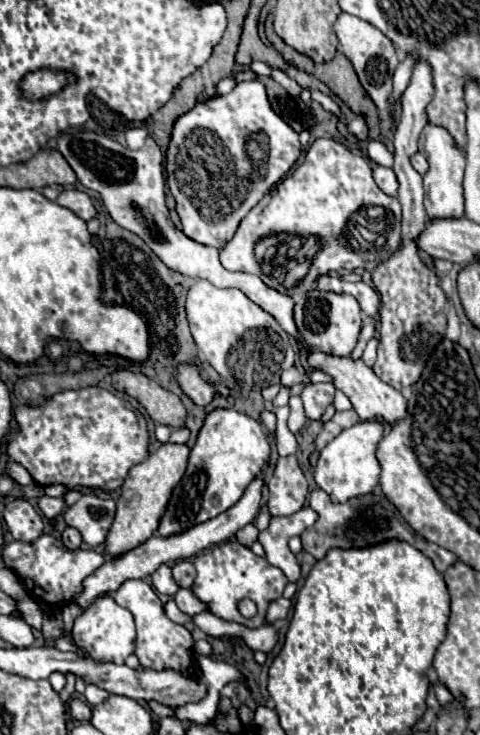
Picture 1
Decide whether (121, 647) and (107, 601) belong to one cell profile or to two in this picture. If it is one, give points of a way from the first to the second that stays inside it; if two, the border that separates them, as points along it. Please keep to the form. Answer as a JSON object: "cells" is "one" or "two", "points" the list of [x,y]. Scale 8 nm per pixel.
{"cells":"one","points":[[125,629]]}

